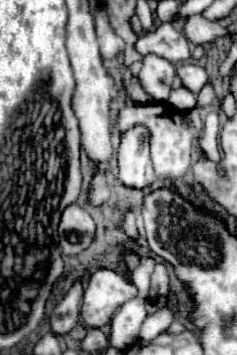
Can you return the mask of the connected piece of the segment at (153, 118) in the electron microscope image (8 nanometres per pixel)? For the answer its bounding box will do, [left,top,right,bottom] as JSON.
[118,103,202,185]

